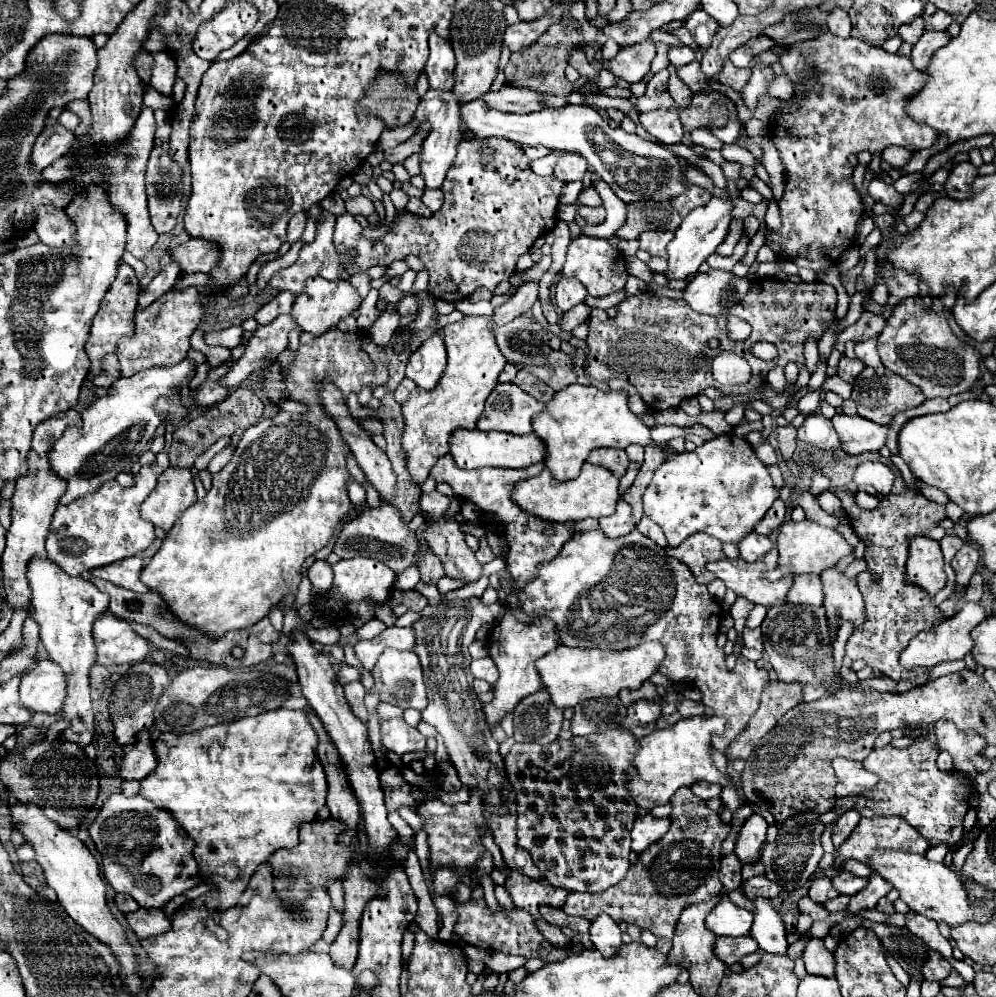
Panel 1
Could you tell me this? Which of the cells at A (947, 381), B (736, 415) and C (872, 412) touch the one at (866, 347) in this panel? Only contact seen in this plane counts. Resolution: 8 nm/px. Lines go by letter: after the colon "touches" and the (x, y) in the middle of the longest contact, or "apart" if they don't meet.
A: touches (878, 354)
B: apart
C: touches (875, 371)

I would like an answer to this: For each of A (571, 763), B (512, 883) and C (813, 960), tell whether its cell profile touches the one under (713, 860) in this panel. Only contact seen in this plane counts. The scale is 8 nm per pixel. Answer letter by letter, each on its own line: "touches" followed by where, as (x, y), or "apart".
A: touches (603, 889)
B: touches (566, 900)
C: apart

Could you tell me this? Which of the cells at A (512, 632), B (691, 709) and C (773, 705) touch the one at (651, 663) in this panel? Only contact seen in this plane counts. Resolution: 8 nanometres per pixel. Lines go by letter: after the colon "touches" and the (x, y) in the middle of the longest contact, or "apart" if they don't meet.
A: touches (540, 657)
B: apart
C: apart

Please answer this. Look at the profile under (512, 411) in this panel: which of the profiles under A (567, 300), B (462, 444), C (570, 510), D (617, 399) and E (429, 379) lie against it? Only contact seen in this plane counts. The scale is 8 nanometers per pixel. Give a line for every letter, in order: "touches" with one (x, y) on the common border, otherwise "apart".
A: apart
B: touches (504, 431)
C: apart
D: touches (535, 415)
E: apart

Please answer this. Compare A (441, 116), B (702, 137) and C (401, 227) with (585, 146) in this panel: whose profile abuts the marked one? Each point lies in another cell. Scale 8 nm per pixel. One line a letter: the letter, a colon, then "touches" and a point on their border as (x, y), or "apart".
A: touches (460, 114)
B: apart
C: touches (500, 137)

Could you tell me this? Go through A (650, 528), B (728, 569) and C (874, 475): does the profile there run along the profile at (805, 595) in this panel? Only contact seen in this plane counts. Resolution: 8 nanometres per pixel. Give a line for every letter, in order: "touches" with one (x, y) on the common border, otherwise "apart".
A: apart
B: touches (790, 588)
C: apart

